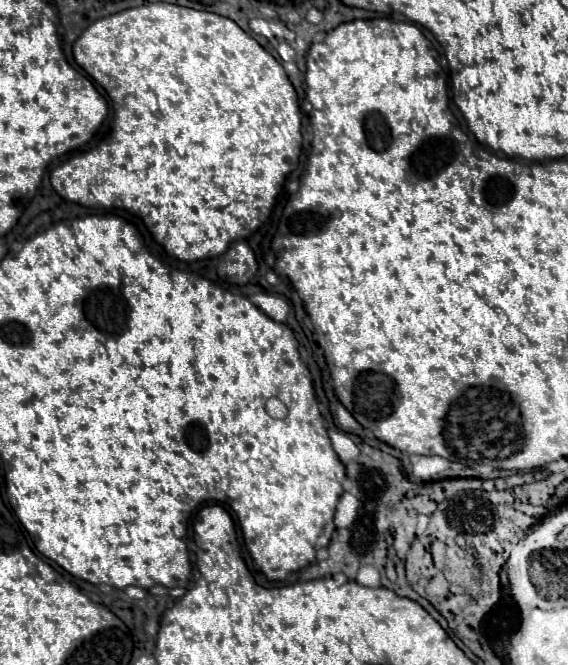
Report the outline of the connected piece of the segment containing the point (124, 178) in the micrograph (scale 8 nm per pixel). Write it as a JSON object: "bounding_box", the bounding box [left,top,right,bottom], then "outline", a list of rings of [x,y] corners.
{"bounding_box":[50,2,302,262],"outline":[[[152,2],[146,6],[128,8],[128,10],[96,20],[74,42],[74,60],[108,92],[115,115],[110,139],[102,141],[93,149],[74,154],[64,164],[54,168],[50,182],[62,198],[78,202],[88,208],[96,208],[96,210],[116,212],[116,214],[134,214],[142,218],[142,222],[152,232],[156,242],[162,244],[170,256],[184,260],[184,262],[220,256],[236,240],[248,238],[266,222],[266,218],[270,216],[276,204],[276,196],[280,194],[284,186],[286,176],[298,166],[298,158],[302,152],[302,132],[300,132],[302,114],[300,114],[296,90],[290,84],[282,64],[278,64],[276,58],[268,54],[236,22],[232,22],[230,18],[212,14],[212,12],[192,10],[192,8],[184,8],[184,6],[176,6],[168,2]]]}

